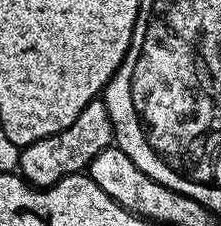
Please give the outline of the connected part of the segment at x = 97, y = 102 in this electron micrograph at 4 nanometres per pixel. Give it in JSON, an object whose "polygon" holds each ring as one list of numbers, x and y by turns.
{"polygon":[[96,98,89,102,89,106,85,106,85,110,81,110,79,117,68,128,26,145,19,154,18,171,35,188,48,188,58,180,87,170,91,160,114,144,115,131,109,118,109,110,102,99]]}

